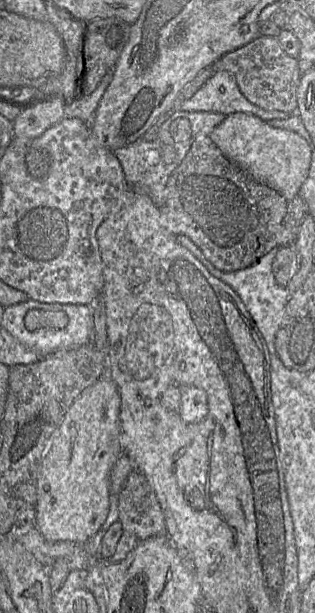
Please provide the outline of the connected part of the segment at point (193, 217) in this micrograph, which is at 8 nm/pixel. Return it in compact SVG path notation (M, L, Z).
M208 136L196 139L181 164L169 176L165 204L159 210L162 224L171 233L189 237L216 268L233 272L251 266L275 247L293 247L293 235L284 226L287 204L280 193L253 180L230 161Z

